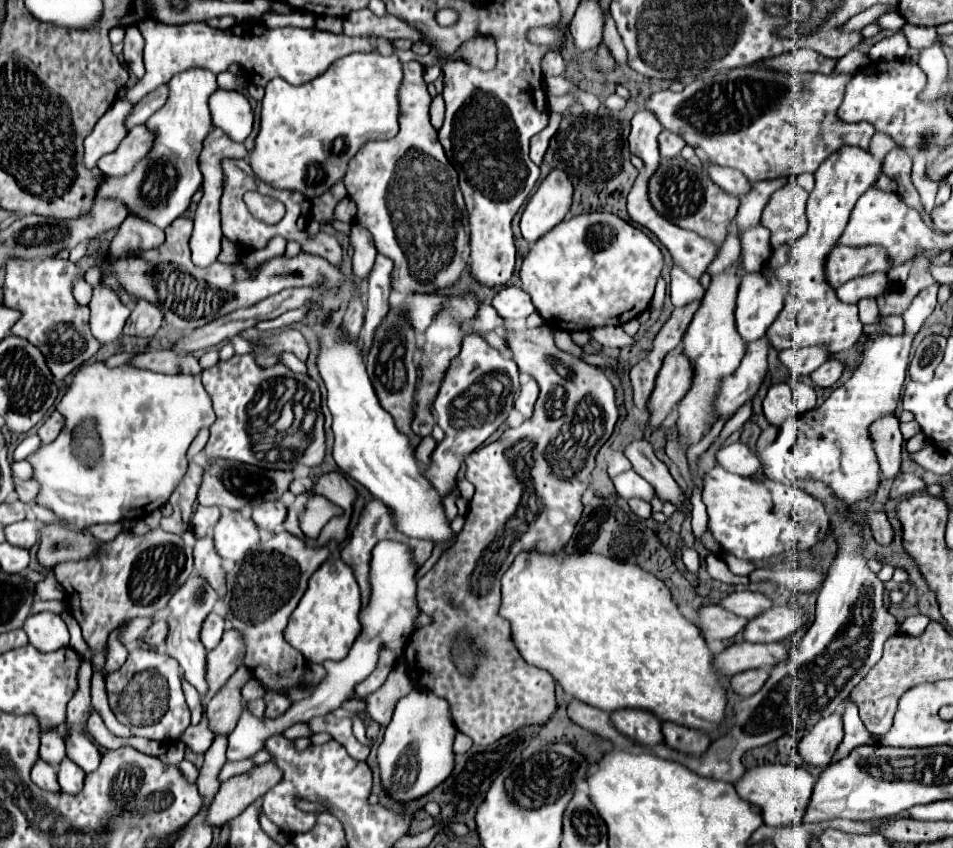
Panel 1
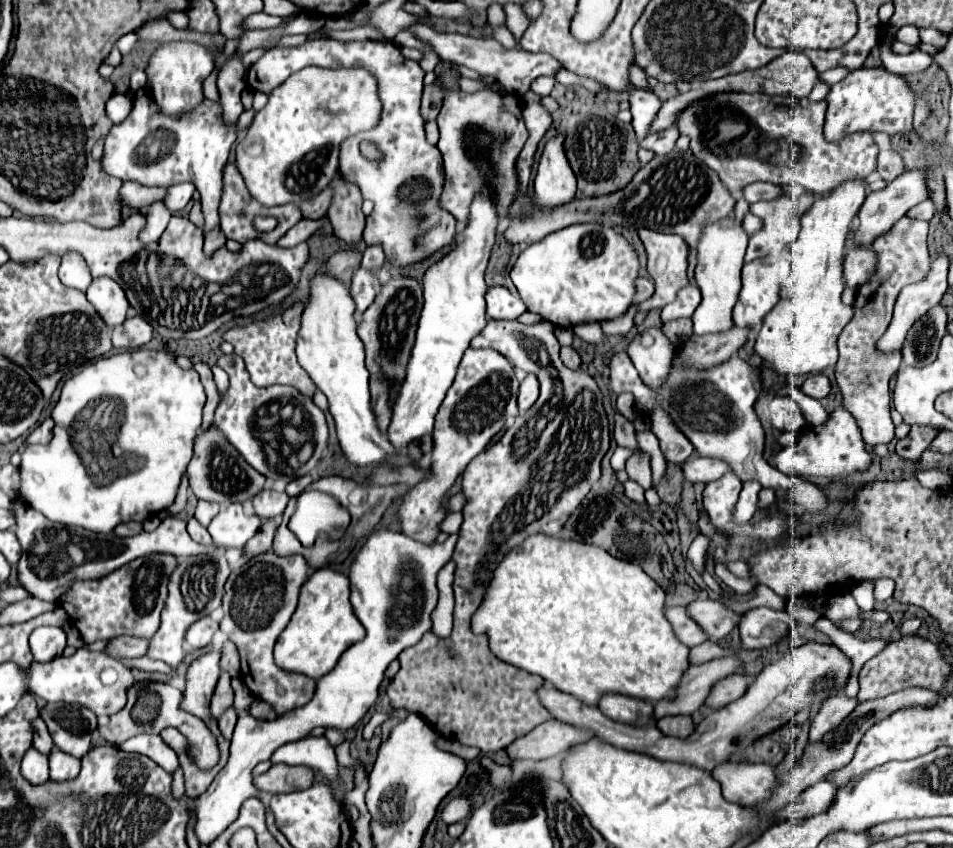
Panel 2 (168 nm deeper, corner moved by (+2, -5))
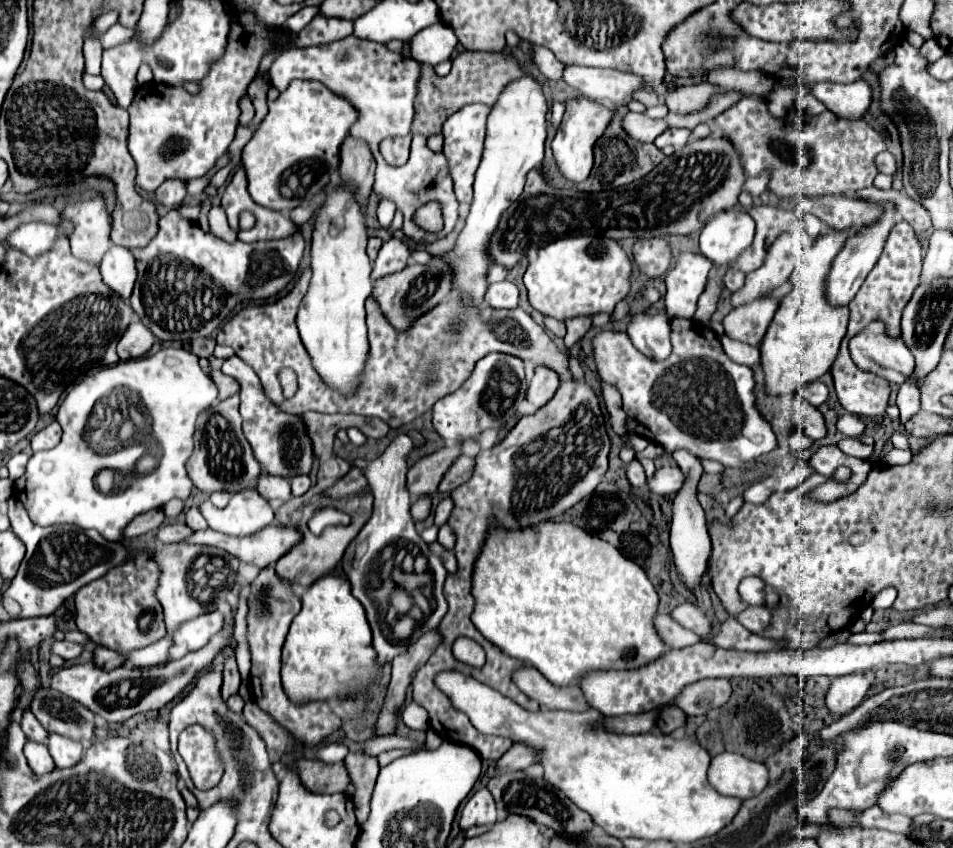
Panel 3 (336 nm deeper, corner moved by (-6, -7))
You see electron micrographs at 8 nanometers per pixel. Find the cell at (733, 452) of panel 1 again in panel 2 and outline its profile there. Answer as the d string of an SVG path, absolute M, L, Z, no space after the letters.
M696 456L696 458L690 458L682 464L682 472L684 476L690 480L690 482L710 482L710 480L718 480L722 478L724 474L732 472L730 464L724 462L724 460L718 460L718 458L702 458L702 456Z

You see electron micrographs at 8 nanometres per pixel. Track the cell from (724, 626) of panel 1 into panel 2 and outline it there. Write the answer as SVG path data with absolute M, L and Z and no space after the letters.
M676 606L676 608L670 608L666 610L666 618L670 620L672 628L674 628L674 634L678 640L682 640L682 644L686 646L698 646L706 640L712 640L688 614L686 606Z

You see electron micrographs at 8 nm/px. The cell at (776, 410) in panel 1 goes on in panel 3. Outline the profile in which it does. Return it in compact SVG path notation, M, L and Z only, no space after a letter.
M798 394L792 399L792 422L802 426L806 436L810 436L812 440L826 438L826 426L824 426L822 414Z

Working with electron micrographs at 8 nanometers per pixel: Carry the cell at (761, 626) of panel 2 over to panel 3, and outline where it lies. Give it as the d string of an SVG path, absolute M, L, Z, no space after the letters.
M750 606L736 614L736 620L750 632L760 632L770 624L770 612L764 606Z

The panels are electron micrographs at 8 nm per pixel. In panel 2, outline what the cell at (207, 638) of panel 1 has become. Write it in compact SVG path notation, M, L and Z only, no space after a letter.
M210 616L200 618L198 622L194 622L194 626L190 626L190 630L186 632L186 650L198 650L198 648L206 648L214 636L214 632L218 630L218 622L214 622Z

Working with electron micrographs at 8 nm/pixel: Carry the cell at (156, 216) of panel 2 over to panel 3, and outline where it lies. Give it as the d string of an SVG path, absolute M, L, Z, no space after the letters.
M168 178L158 190L156 190L156 202L164 206L178 206L186 198L186 180L180 178Z

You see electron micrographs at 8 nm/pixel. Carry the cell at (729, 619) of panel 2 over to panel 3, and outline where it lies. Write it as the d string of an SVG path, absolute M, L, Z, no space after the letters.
M684 602L684 604L678 604L678 606L670 612L670 616L672 616L680 626L684 626L684 628L696 632L696 634L702 636L702 638L708 638L708 636L712 634L712 624L708 622L708 616L706 616L706 612L704 612L700 606L694 606L694 604Z

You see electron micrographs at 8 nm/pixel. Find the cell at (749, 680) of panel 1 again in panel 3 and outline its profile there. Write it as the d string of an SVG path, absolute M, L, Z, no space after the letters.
M712 678L690 684L676 696L674 702L686 716L698 716L712 708L722 706L730 698L730 694L732 694L730 680Z

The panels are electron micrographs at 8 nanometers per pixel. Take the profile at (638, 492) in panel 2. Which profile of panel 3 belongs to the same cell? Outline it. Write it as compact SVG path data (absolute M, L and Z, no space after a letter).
M632 460L632 462L626 466L626 478L628 478L628 482L630 482L632 486L636 486L636 488L640 488L640 486L646 484L646 474L644 474L644 468L642 468L642 464L640 464L638 460Z

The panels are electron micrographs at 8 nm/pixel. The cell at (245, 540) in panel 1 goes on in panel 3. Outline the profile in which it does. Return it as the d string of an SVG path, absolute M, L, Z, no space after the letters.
M254 486L234 494L224 508L216 508L210 500L204 500L198 504L198 510L212 530L230 536L250 536L274 522L270 502L262 498Z

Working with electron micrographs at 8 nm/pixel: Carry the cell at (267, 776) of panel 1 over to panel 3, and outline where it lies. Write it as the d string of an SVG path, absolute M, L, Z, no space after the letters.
M298 760L296 770L300 774L302 784L316 794L346 792L350 784L350 776L344 762L326 764L322 760Z

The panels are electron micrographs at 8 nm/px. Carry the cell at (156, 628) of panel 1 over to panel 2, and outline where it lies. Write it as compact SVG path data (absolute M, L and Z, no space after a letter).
M122 636L110 642L106 652L114 658L140 658L148 652L150 640L138 636Z

